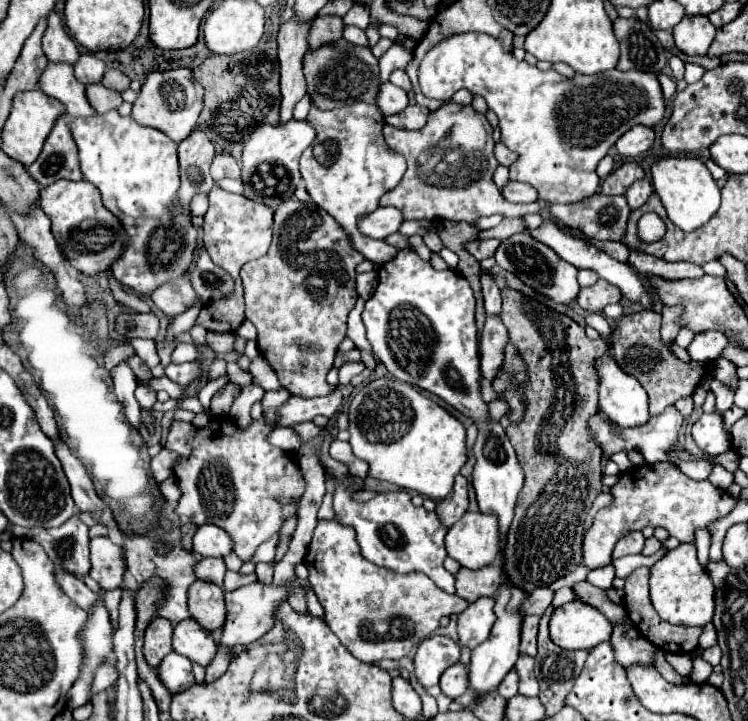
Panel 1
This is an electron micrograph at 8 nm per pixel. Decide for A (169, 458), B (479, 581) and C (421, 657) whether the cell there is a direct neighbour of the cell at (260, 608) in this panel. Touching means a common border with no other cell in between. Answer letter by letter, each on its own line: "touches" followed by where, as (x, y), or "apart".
A: apart
B: apart
C: apart

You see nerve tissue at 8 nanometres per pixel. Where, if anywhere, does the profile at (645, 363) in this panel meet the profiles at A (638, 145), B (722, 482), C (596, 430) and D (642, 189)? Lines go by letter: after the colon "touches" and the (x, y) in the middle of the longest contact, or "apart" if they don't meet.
A: apart
B: apart
C: touches (662, 410)
D: apart

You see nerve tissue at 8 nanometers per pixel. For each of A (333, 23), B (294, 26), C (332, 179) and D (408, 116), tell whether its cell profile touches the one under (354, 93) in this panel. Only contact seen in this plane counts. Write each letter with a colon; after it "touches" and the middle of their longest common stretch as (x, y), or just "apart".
A: touches (326, 42)
B: touches (303, 73)
C: touches (342, 106)
D: apart

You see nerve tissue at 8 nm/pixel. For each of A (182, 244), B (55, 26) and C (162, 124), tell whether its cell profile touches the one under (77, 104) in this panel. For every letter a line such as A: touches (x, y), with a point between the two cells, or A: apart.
A: touches (83, 115)
B: touches (61, 61)
C: apart

